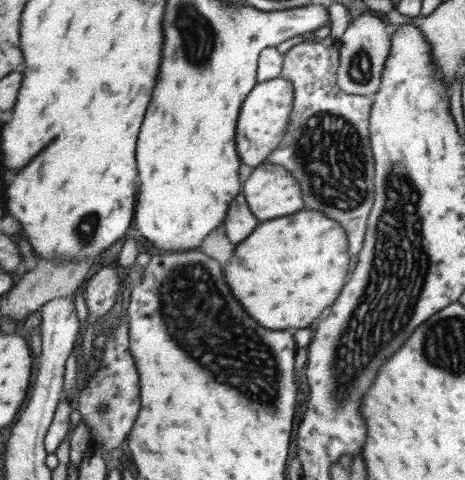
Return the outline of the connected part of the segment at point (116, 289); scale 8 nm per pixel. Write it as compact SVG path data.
M111 263L87 280L83 289L86 292L85 304L89 324L97 322L117 304L121 292L121 279L120 270L116 268L116 264Z

